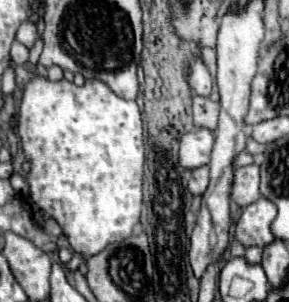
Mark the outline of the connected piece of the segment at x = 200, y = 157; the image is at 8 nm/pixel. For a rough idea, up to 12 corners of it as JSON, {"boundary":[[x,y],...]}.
{"boundary":[[198,128],[180,138],[180,164],[210,162],[214,132]]}

